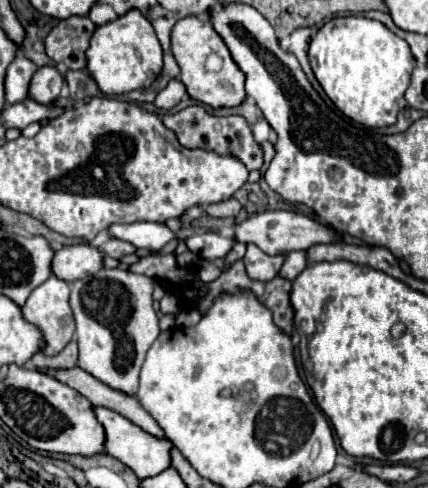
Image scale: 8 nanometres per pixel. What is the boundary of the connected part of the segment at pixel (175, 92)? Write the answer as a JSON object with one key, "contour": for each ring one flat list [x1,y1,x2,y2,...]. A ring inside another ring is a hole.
{"contour":[[171,80,171,82,157,94,155,106,157,106,159,110,171,110,171,108,175,108,175,106,179,104,179,100,181,100,183,94,185,94,183,82]]}

